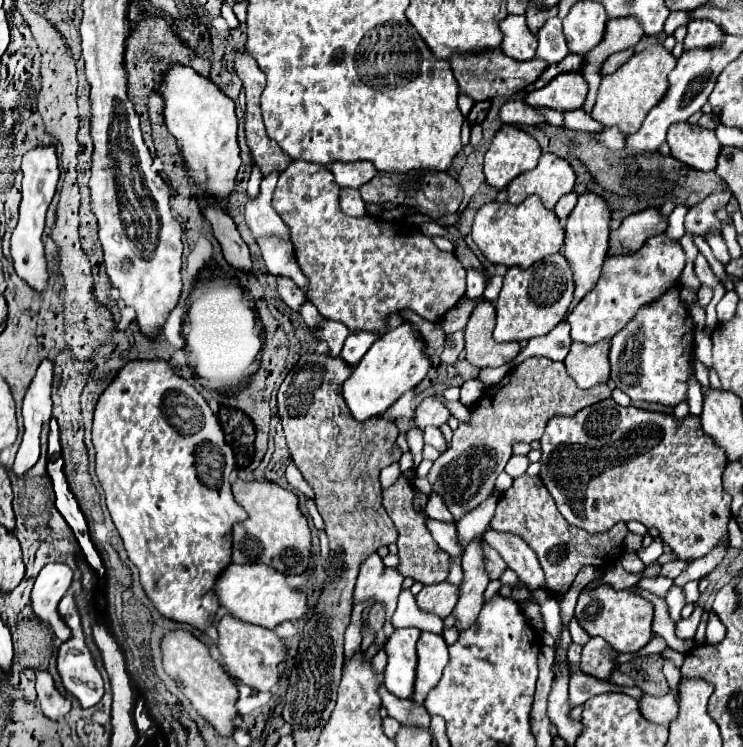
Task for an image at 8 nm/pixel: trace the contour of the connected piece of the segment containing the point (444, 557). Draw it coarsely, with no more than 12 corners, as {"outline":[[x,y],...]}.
{"outline":[[400,476],[382,504],[398,530],[398,572],[422,584],[448,576],[450,556],[412,508]]}

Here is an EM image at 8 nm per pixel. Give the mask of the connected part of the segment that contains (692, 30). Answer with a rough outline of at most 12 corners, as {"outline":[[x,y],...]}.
{"outline":[[692,20],[684,50],[712,48],[726,32],[710,20]]}

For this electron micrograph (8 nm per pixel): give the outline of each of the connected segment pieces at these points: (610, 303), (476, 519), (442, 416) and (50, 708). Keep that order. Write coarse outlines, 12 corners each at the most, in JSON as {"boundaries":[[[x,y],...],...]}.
{"boundaries":[[[666,234],[606,258],[566,318],[572,340],[612,338],[678,286],[684,250]],[[494,494],[456,522],[462,550],[488,528]],[[424,398],[414,412],[414,426],[440,426],[448,408],[436,398]],[[38,672],[36,692],[44,716],[60,720],[70,700],[56,688],[48,672]]]}

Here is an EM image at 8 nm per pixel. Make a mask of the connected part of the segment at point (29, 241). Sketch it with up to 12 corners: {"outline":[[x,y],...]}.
{"outline":[[56,146],[22,158],[14,270],[34,290],[48,284],[44,214],[56,194]]}

